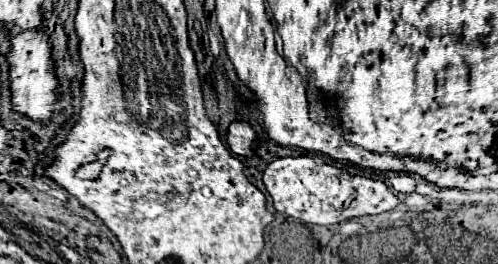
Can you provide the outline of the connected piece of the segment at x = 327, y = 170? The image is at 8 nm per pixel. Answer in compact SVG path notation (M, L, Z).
M309 156L279 158L263 172L263 184L273 198L277 212L293 216L305 224L335 224L355 216L381 214L393 210L399 198L385 182L353 176L329 164L315 164Z

